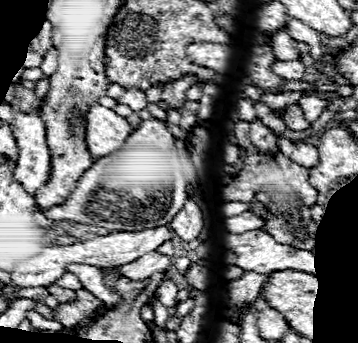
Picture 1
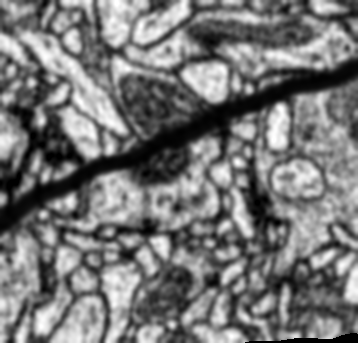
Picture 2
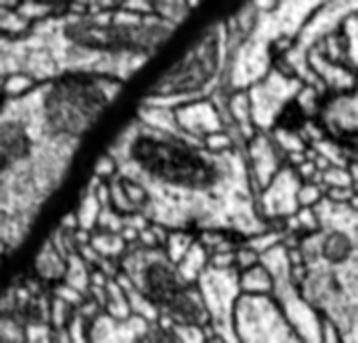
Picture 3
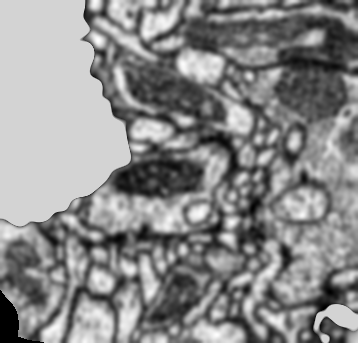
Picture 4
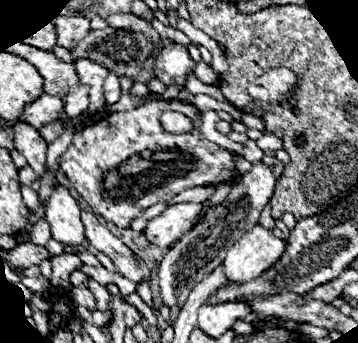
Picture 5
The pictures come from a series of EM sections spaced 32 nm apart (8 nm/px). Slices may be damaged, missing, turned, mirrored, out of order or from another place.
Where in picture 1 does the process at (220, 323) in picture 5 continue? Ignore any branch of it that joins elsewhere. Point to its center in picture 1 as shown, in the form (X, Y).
(33, 165)

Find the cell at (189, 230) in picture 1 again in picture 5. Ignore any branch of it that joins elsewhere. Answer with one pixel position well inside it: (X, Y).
(169, 225)

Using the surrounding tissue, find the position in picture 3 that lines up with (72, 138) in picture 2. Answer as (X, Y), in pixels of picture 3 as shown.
(276, 111)

